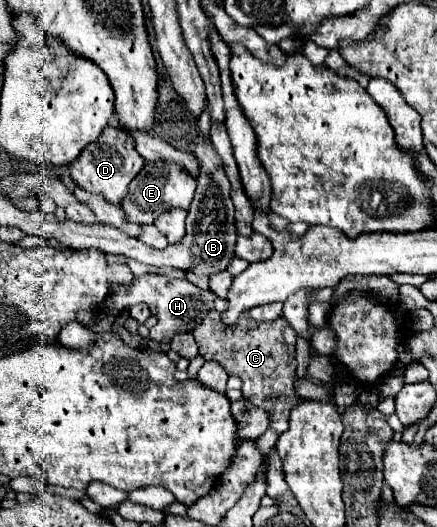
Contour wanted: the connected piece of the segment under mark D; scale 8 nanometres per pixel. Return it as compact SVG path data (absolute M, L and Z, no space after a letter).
M107 126L101 136L91 142L81 156L71 164L71 178L73 182L91 192L91 194L101 194L107 202L111 204L121 204L121 200L125 198L131 180L139 174L139 170L143 168L145 160L135 152L135 146L131 144L131 138L127 134L123 134L117 128Z

